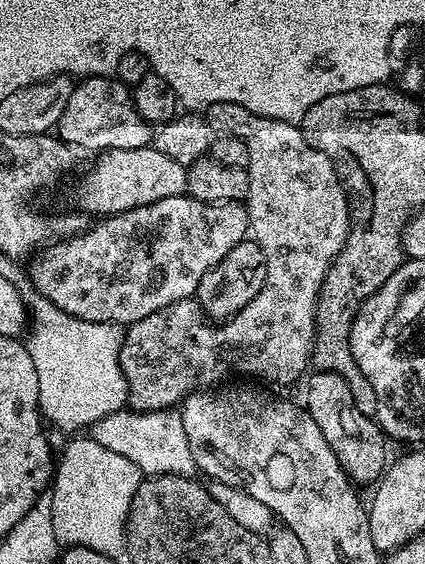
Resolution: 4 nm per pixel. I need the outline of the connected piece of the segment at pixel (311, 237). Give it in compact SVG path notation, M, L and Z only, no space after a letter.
M217 101L206 107L205 114L216 136L240 138L249 149L249 163L245 168L249 189L245 206L250 234L265 253L265 281L257 297L253 297L245 309L218 325L205 322L202 305L198 298L192 297L165 305L165 309L157 309L157 313L149 313L149 317L141 317L141 321L126 328L119 363L123 367L123 376L127 378L126 402L137 411L174 408L194 391L214 388L227 381L222 379L230 375L252 375L267 383L302 380L303 370L311 363L315 340L315 303L319 299L319 290L331 263L345 245L347 234L351 232L349 195L335 162L324 151L313 149L296 124L261 117L245 109L245 105L233 105L233 101Z

